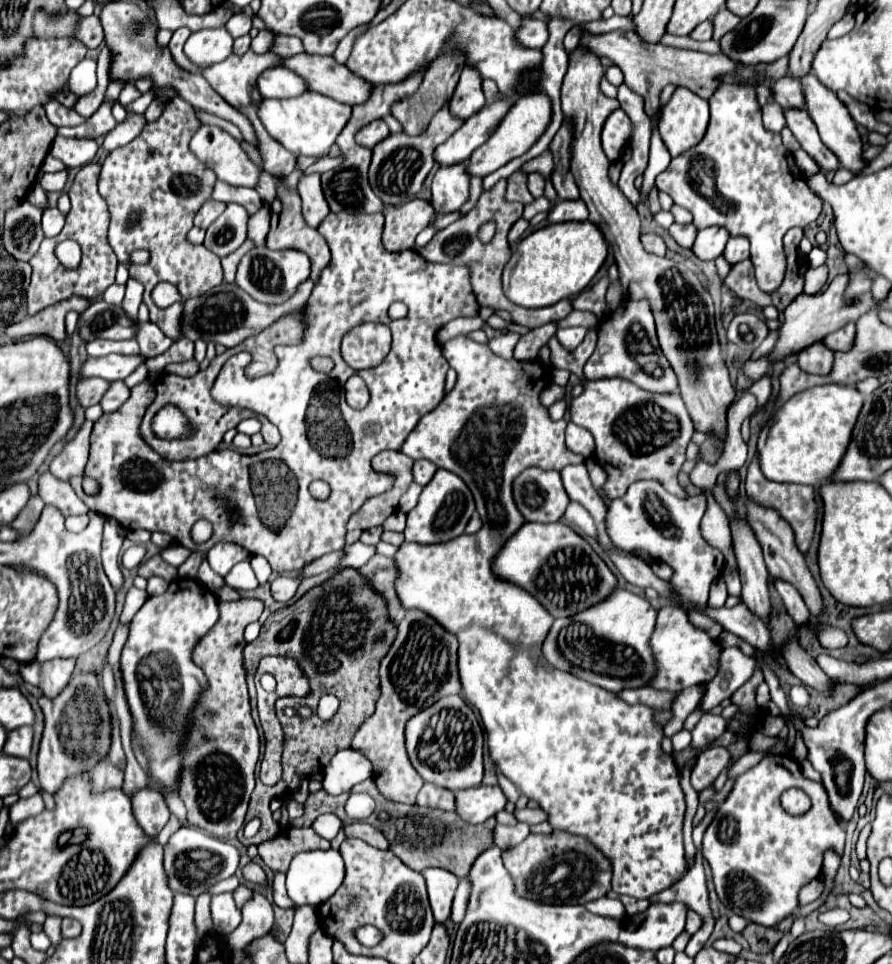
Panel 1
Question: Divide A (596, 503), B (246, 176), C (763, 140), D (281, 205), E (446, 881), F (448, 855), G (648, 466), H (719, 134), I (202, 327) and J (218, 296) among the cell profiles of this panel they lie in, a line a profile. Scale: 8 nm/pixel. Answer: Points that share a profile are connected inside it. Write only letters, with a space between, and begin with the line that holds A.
A
B
C H
D
E
F
G
I J

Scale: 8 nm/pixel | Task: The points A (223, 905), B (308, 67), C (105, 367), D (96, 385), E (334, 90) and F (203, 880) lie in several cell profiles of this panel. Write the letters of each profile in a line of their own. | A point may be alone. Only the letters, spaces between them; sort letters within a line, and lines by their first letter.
A
B E
C
D
F

